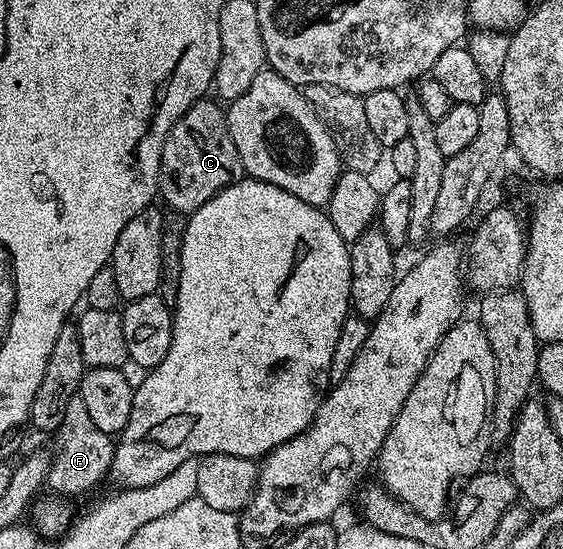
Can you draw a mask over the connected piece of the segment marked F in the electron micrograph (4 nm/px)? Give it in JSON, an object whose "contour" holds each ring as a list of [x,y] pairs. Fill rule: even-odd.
{"contour":[[[78,396],[71,398],[65,408],[65,416],[57,431],[59,443],[53,449],[51,467],[47,473],[46,489],[55,496],[67,494],[83,494],[90,486],[98,484],[111,473],[111,461],[115,455],[115,442],[112,435],[101,432],[89,412],[85,412],[85,404]]]}

